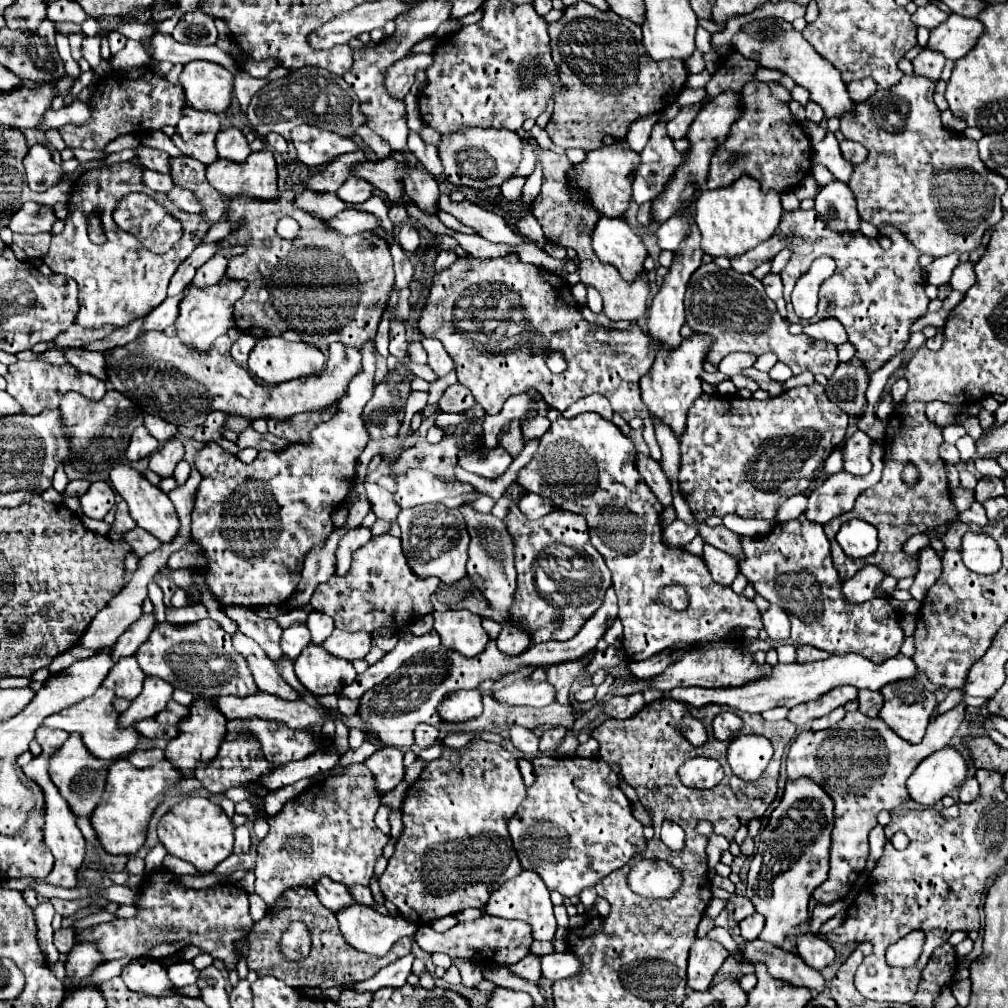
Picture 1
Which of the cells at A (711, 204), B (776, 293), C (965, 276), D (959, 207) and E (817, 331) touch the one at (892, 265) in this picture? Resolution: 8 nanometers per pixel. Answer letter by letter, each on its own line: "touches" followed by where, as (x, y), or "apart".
A: touches (780, 220)
B: touches (783, 295)
C: apart
D: touches (904, 234)
E: touches (842, 325)

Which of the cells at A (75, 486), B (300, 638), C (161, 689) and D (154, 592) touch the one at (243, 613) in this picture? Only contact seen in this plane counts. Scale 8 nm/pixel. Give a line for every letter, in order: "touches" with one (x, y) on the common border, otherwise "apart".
A: apart
B: touches (280, 644)
C: apart
D: apart

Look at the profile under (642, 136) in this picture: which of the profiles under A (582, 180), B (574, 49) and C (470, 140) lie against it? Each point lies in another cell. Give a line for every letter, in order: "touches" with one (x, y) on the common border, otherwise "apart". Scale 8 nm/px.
A: touches (630, 147)
B: touches (635, 120)
C: apart

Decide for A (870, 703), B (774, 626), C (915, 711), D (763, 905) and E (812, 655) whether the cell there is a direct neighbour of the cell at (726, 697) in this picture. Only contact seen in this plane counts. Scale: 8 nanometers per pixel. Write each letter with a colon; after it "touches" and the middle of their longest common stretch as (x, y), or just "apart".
A: touches (868, 689)
B: apart
C: touches (897, 681)
D: apart
E: touches (814, 661)

